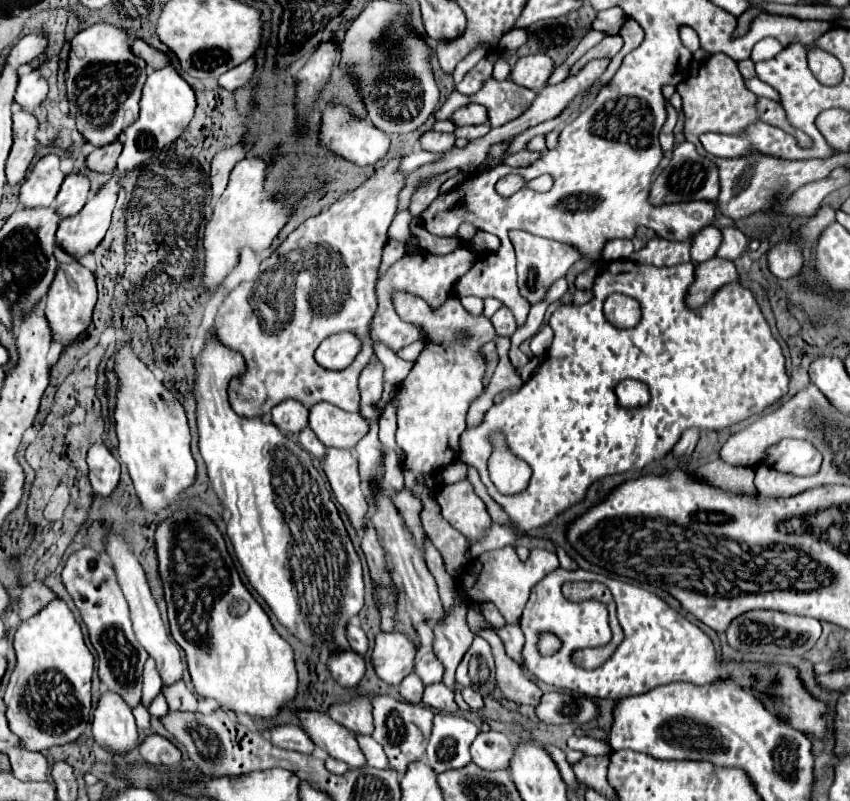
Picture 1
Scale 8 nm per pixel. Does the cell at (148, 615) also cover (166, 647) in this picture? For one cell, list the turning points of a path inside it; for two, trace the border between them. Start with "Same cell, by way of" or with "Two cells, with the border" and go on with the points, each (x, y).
Same cell, by way of (155, 635)

